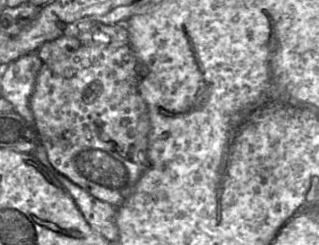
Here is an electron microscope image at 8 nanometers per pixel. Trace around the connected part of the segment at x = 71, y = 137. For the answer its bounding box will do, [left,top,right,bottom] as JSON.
[29,46,150,207]

